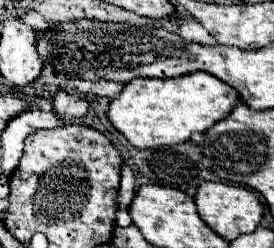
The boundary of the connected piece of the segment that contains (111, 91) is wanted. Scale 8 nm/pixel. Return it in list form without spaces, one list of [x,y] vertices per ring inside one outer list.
[[[80,81],[76,91],[86,93],[86,95],[116,99],[122,91],[122,83],[114,83],[114,81]]]

